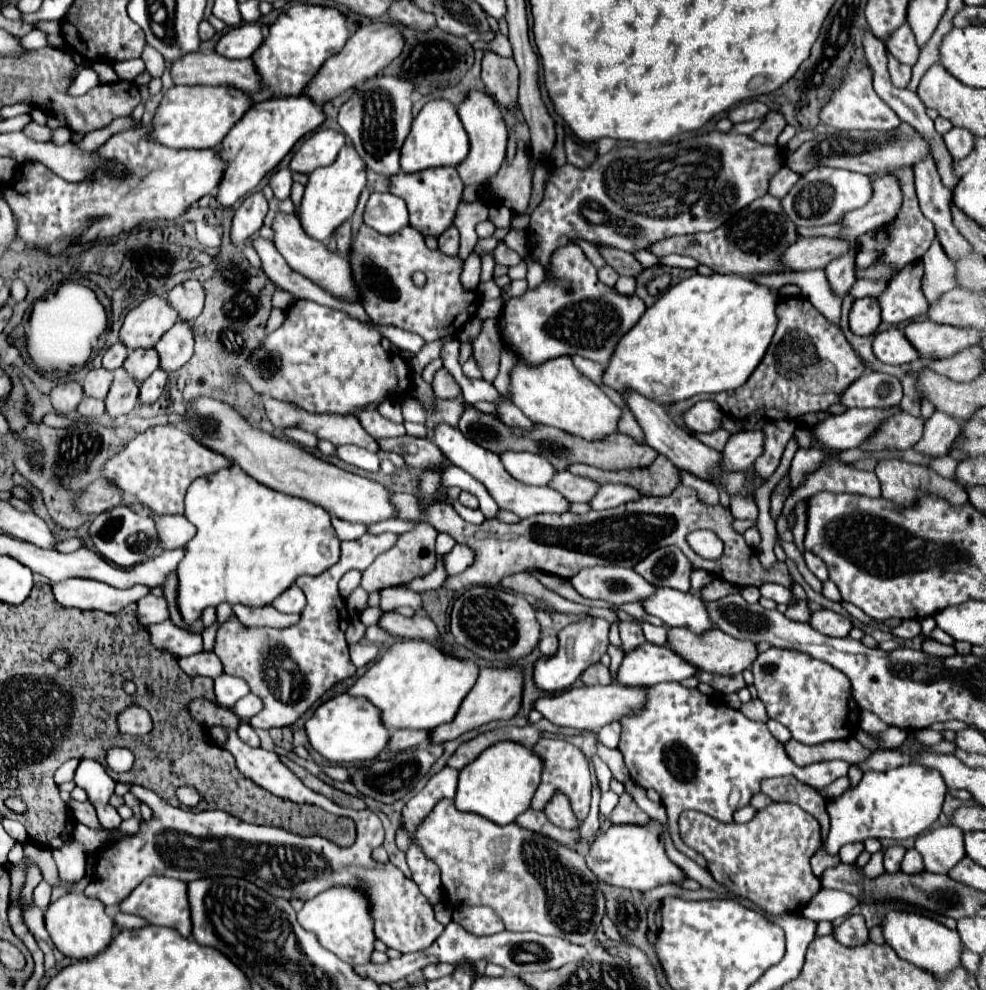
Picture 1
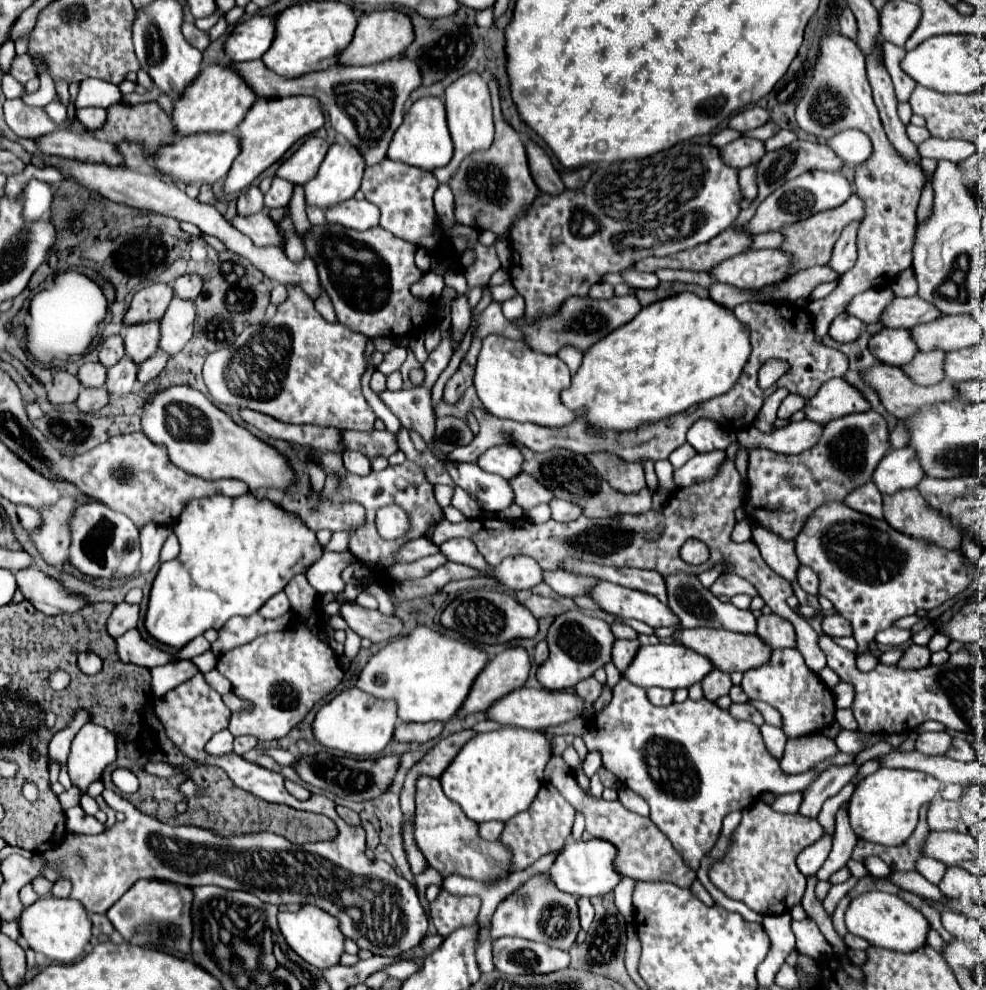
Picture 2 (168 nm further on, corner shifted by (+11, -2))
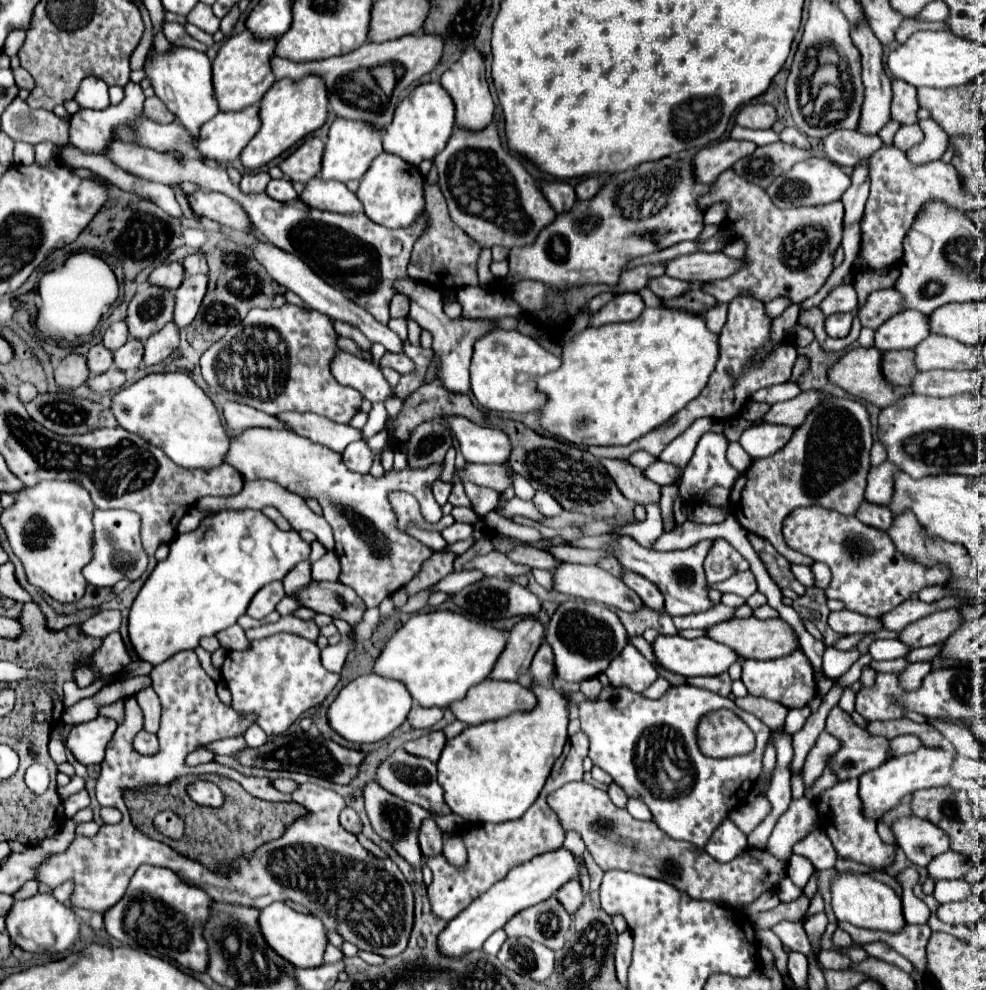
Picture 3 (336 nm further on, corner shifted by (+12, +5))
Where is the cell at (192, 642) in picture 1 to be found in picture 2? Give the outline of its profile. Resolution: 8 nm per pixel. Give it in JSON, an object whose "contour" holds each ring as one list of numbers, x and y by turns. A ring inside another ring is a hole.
{"contour":[[137,629,127,631,125,635,117,637,117,651,121,655,121,661,137,663,137,665,143,665,149,669,177,661,177,653,151,645,147,639,141,637,141,633]]}

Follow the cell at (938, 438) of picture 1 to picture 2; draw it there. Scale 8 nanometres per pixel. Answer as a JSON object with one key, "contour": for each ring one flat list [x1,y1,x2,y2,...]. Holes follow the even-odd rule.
{"contour":[[913,447,893,449,881,463,877,465,877,473,873,473,873,483,881,493,895,493,899,489,917,487,917,483,925,477,921,471,921,463]]}

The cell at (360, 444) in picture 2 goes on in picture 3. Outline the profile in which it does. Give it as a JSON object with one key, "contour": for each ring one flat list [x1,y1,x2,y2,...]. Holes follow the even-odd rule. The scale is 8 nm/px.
{"contour":[[282,412,276,414,280,422,286,424,288,430,308,438,314,444,322,444,334,452,344,452,350,442,362,440,360,430,348,424,336,424,324,416,316,414,296,414,296,412]]}

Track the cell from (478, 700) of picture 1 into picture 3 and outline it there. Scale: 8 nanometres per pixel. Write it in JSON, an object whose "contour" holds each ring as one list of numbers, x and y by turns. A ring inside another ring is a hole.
{"contour":[[538,618,520,620,510,632,508,644,492,670,492,678,516,680,520,674,526,674,536,650,544,640,544,632,546,628]]}

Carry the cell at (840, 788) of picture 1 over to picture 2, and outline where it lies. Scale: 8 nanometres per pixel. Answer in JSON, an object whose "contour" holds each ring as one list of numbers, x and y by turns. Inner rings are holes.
{"contour":[[791,793,791,795,777,797,777,803,773,803,771,807,781,813,797,813,801,803,803,803,803,793]]}

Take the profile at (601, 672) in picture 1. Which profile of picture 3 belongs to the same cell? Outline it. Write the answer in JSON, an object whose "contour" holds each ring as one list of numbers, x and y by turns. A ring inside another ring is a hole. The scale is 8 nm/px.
{"contour":[[590,678,590,680,584,680,580,684,580,692,588,698,588,700,598,700,600,692,602,692,602,684,598,678]]}

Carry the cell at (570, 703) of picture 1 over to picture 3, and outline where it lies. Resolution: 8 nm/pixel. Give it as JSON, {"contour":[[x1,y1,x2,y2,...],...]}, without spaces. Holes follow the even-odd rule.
{"contour":[[486,678,472,686,464,700,448,706,456,720,466,724,482,724,504,718,516,710,530,710,534,706,532,692,518,682,504,682]]}

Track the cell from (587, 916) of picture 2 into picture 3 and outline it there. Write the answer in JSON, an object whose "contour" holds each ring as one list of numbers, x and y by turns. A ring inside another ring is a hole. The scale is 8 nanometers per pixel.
{"contour":[[576,878,570,880,570,882,566,882,562,888,558,888,554,896,560,900,560,904,562,904,570,914,576,912,576,910,582,906,582,902,584,902,584,892,582,892,580,882,578,882]]}

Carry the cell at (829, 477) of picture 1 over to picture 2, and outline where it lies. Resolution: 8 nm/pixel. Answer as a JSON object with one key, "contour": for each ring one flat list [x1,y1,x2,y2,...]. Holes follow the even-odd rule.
{"contour":[[869,481,869,483,865,483,865,485,857,487,857,489,853,489,845,497,843,503,849,505,849,507,853,507,855,511,865,513,865,515,875,515,877,519,883,517,883,511,881,511,881,493,877,491,877,487,875,487,873,481]]}

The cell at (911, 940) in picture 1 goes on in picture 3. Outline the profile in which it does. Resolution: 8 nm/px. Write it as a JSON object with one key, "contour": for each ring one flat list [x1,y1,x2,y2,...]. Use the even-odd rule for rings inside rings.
{"contour":[[840,872,830,880,830,892,832,892,832,910,838,920,850,922,860,928,886,930,886,932,900,932,900,928,904,928,906,924,902,916,902,902,896,896,896,892,890,886,874,880,870,874]]}

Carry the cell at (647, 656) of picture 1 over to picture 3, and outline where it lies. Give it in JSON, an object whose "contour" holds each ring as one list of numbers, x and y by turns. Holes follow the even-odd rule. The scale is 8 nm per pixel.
{"contour":[[658,636,656,642,652,644,654,654,658,664,662,664,664,668,680,674,680,676,716,676,726,672,734,662,740,660,740,656,730,648,724,646,720,642,714,642,712,638,704,636,704,638,696,638,696,640,686,640,682,636]]}

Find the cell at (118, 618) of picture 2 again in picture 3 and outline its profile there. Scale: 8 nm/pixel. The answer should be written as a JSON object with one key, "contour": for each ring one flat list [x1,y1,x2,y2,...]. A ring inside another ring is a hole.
{"contour":[[102,610,80,624,80,630,86,636,94,636,94,638,104,638,110,632,116,632,118,628,120,628,120,612,118,610]]}

